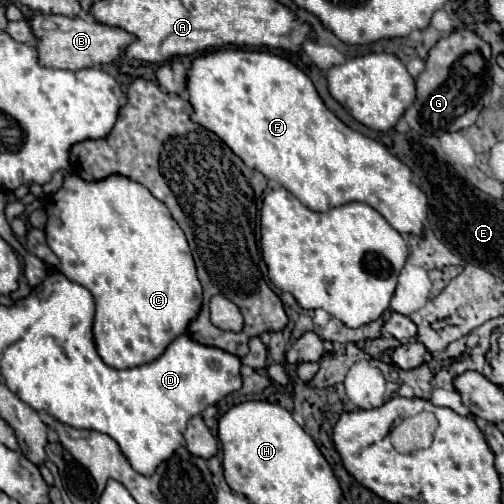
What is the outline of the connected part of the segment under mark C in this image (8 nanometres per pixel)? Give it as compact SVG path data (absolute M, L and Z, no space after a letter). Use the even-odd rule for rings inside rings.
M66 176L62 188L52 194L48 200L46 200L46 214L48 214L48 222L46 222L46 238L48 238L48 246L52 248L52 252L60 258L60 264L62 264L62 274L70 280L70 282L76 282L76 284L82 284L84 288L88 288L96 300L96 320L93 322L93 336L96 340L96 350L100 354L100 358L112 366L112 368L134 368L134 366L142 366L142 364L148 364L152 360L156 360L164 350L166 346L180 334L186 332L190 320L194 320L194 316L198 314L200 310L200 304L202 304L202 286L200 286L200 280L196 276L196 266L194 266L194 260L190 256L190 248L188 248L188 242L186 242L186 236L184 232L178 228L176 220L170 216L168 208L156 200L148 188L142 188L142 184L134 184L134 180L126 180L124 176L110 176L106 180L98 180L98 182L86 182L82 180L80 176Z

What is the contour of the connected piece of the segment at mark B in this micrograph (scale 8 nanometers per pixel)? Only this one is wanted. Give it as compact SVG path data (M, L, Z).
M38 14L30 20L32 30L40 38L38 52L40 52L40 64L48 68L66 68L66 70L82 70L94 64L112 64L116 62L128 44L136 40L130 32L114 26L106 26L92 20L82 18L66 18L66 16L44 16Z

